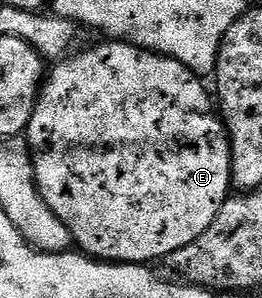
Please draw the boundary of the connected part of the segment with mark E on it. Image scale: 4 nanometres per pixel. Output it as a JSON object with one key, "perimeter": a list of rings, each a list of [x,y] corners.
{"perimeter":[[[127,42],[104,43],[108,44],[96,44],[85,52],[77,51],[59,61],[53,67],[56,68],[53,72],[51,69],[47,73],[36,109],[28,123],[26,143],[32,153],[32,168],[36,172],[40,196],[64,223],[66,230],[70,230],[73,245],[93,260],[148,266],[153,263],[151,260],[163,261],[164,257],[174,254],[174,250],[190,246],[190,242],[194,242],[194,238],[198,238],[198,234],[202,234],[206,226],[214,222],[232,188],[232,145],[228,143],[228,130],[214,107],[213,97],[210,92],[208,97],[208,92],[204,89],[205,81],[191,72],[185,64],[158,52],[147,52],[145,48],[137,48]]]}

